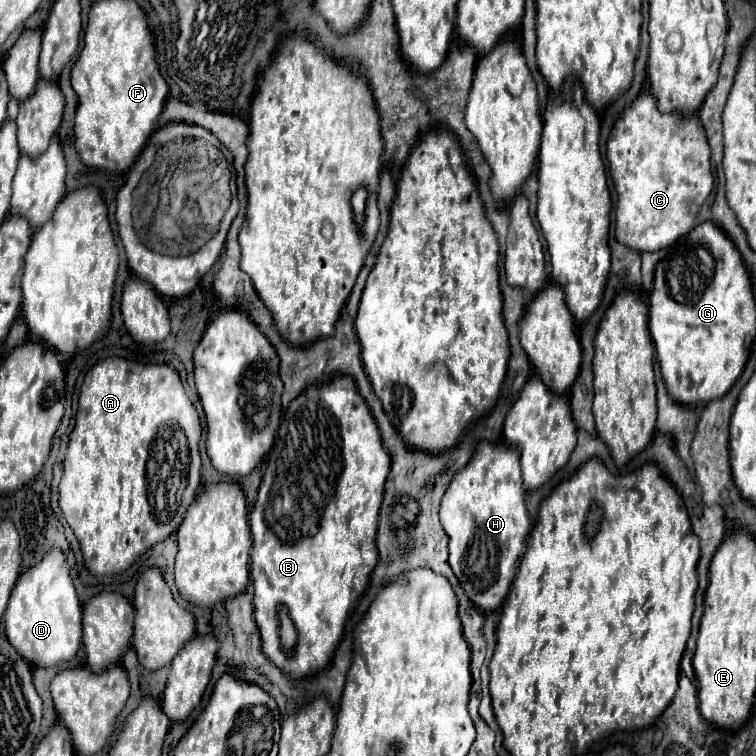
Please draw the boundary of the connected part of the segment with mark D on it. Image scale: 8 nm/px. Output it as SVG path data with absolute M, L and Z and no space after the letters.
M48 550L34 568L18 576L4 612L4 626L10 644L30 664L54 666L74 658L82 642L82 606L62 550Z

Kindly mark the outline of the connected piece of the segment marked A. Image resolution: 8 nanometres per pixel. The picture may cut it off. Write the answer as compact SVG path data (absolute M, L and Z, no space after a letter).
M106 358L92 366L78 398L76 426L64 458L60 508L80 542L84 564L92 574L116 574L152 544L178 530L200 486L200 418L184 394L178 372L168 364L138 364L126 358Z

